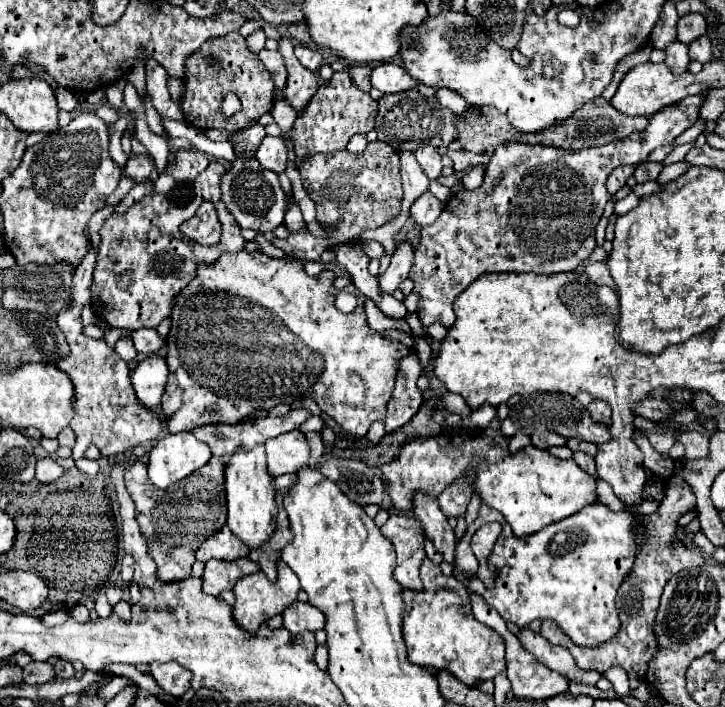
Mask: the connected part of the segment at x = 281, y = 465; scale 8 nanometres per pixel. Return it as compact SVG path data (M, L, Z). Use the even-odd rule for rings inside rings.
M296 429L280 437L268 439L266 455L268 455L268 469L272 475L296 473L300 467L308 465L310 447L306 443L306 437Z

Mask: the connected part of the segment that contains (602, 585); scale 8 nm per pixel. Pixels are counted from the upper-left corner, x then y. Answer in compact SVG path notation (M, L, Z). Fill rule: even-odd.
M594 503L594 507L584 507L584 511L580 511L568 519L562 519L560 523L552 523L552 525L544 527L536 535L516 537L516 535L512 535L512 529L508 527L506 519L498 511L490 509L488 505L482 505L478 519L472 525L468 525L464 539L456 547L454 575L460 581L464 581L464 585L470 591L482 595L484 601L488 603L488 607L496 609L504 621L516 623L518 627L526 627L534 619L552 619L562 627L562 631L576 645L596 647L596 645L612 639L620 629L620 619L618 619L618 611L614 605L614 597L616 597L616 591L622 585L624 577L632 571L634 559L638 555L632 523L636 523L636 519L632 519L632 515L628 515L628 511L612 511L602 503ZM490 521L498 521L502 525L502 533L506 533L506 535L500 537L500 541L494 545L494 549L490 553L488 567L492 567L492 571L496 573L496 579L494 579L494 585L486 589L484 583L476 577L478 559L474 557L474 553L470 549L470 537L476 533L476 529L480 529L484 523L490 523Z

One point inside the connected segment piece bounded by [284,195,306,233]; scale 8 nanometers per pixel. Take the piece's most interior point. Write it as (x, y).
(294, 222)

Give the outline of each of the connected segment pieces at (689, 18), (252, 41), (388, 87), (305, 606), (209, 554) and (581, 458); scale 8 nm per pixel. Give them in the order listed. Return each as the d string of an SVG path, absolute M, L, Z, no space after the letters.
M688 13L678 21L678 41L690 45L708 33L708 23L700 13Z
M254 31L254 33L246 39L248 49L250 49L252 53L258 53L260 49L264 49L264 41L266 41L266 37L264 37L264 33L262 33L262 31Z
M390 61L372 71L372 87L376 87L380 93L400 93L418 87L418 81L412 79L402 65Z
M296 601L294 605L290 605L284 611L284 627L292 633L292 635L300 635L304 631L318 631L324 627L326 619L324 613L320 613L314 605L310 603L300 603Z
M224 525L220 531L216 531L212 537L208 537L200 549L196 551L196 559L206 563L210 559L222 559L222 561L236 561L246 557L250 551L244 543L240 543L228 529L228 525Z
M574 453L574 461L586 471L586 473L590 473L590 475L594 475L594 477L598 477L596 475L596 465L594 465L594 459L590 457L590 455L586 455L586 453Z

